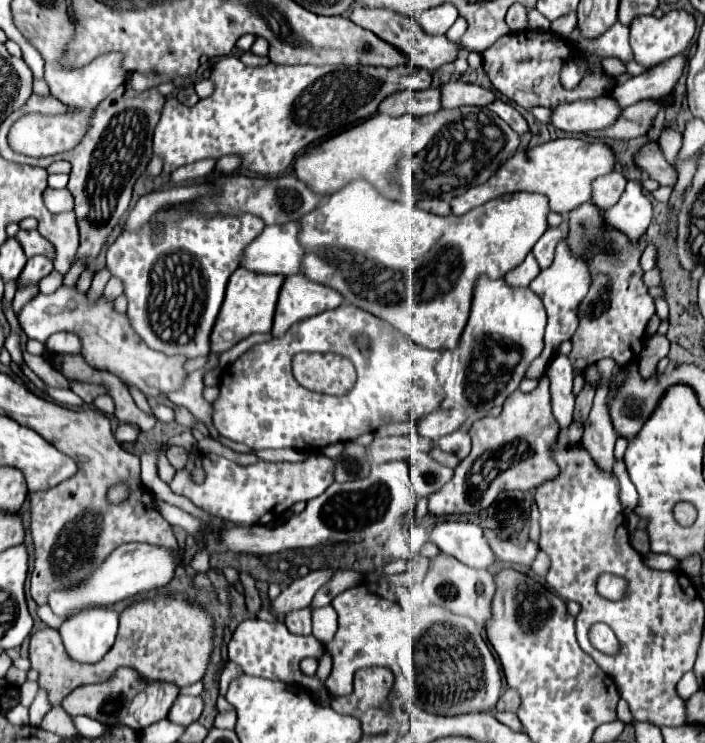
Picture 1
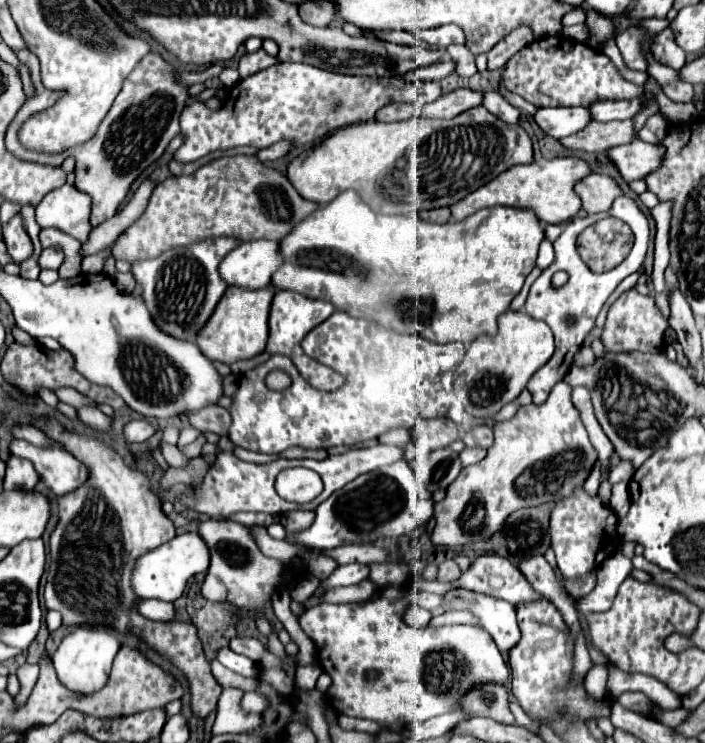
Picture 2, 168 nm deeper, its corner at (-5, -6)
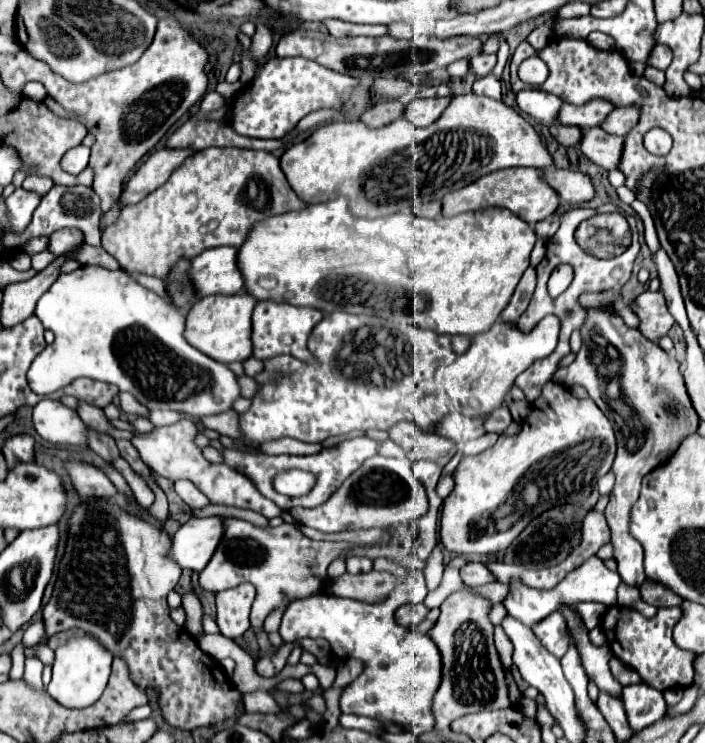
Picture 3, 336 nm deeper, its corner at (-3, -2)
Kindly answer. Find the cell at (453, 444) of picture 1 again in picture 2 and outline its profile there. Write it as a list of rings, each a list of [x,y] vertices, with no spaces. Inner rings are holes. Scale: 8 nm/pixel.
[[[476,426],[464,434],[466,448],[490,448],[492,446],[492,428],[490,426]]]

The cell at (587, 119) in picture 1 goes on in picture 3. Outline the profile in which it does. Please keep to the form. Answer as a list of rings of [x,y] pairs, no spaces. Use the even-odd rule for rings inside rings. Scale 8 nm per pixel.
[[[528,88],[528,90],[520,90],[516,94],[516,102],[520,106],[522,112],[530,114],[532,118],[540,120],[540,122],[556,122],[558,110],[562,106],[560,98],[556,98],[554,94],[548,94],[540,88]]]

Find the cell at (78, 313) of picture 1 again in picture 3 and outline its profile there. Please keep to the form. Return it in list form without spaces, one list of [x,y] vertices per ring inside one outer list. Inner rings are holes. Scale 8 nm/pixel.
[[[80,266],[70,274],[60,274],[50,290],[38,300],[34,314],[42,320],[44,328],[56,334],[56,340],[34,358],[28,370],[28,384],[40,396],[48,396],[68,386],[74,378],[86,376],[116,384],[120,390],[134,394],[134,398],[150,410],[180,410],[192,418],[222,414],[240,398],[236,374],[226,364],[212,360],[184,340],[184,314],[152,290],[138,284],[124,270]]]

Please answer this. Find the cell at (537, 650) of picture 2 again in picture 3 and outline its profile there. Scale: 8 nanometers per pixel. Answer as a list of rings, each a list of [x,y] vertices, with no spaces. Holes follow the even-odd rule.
[[[560,612],[550,614],[542,622],[538,622],[532,630],[550,654],[554,654],[556,658],[564,656],[564,652],[568,650],[568,644],[570,644],[570,634],[568,634],[566,620]]]

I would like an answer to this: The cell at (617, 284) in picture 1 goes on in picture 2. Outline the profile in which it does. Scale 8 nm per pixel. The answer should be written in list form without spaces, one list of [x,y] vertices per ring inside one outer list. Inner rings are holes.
[[[636,288],[624,292],[610,308],[602,326],[602,344],[608,352],[622,354],[622,352],[662,352],[662,336],[668,328],[668,322],[662,318],[660,310],[652,296],[638,294]]]

